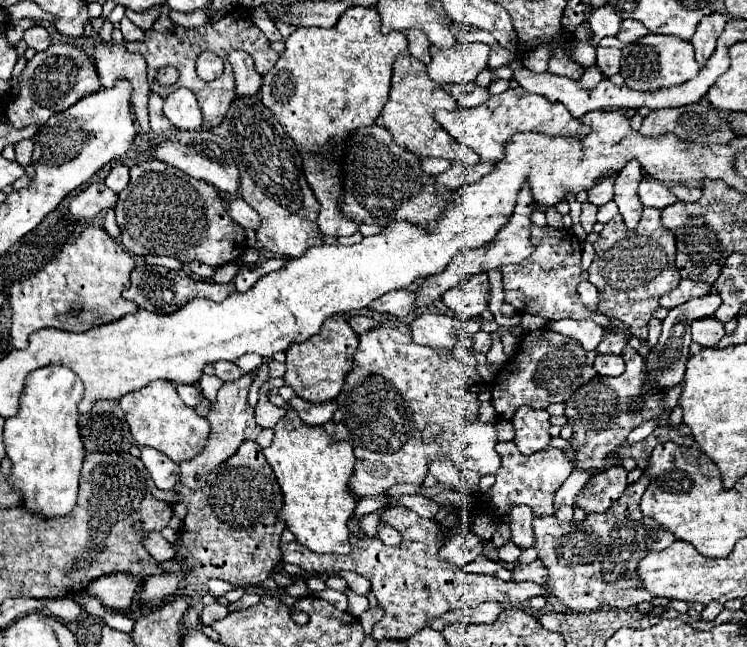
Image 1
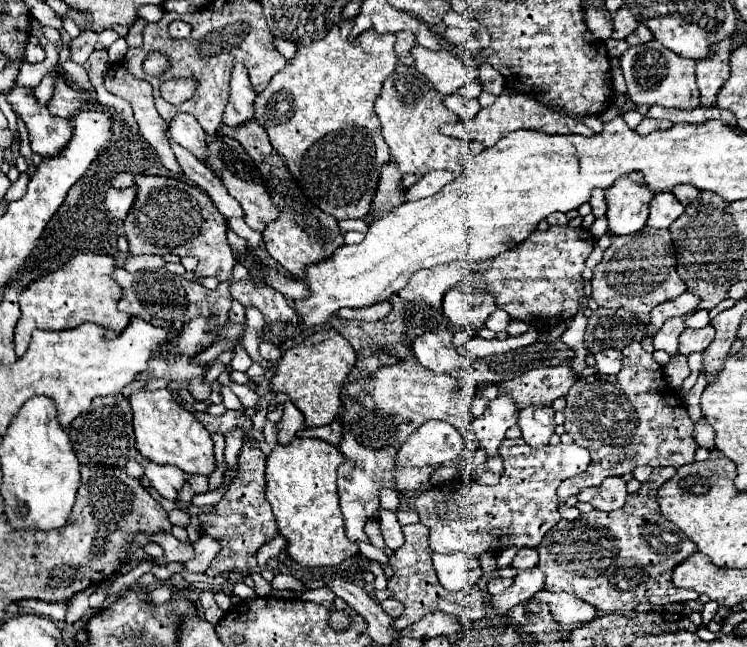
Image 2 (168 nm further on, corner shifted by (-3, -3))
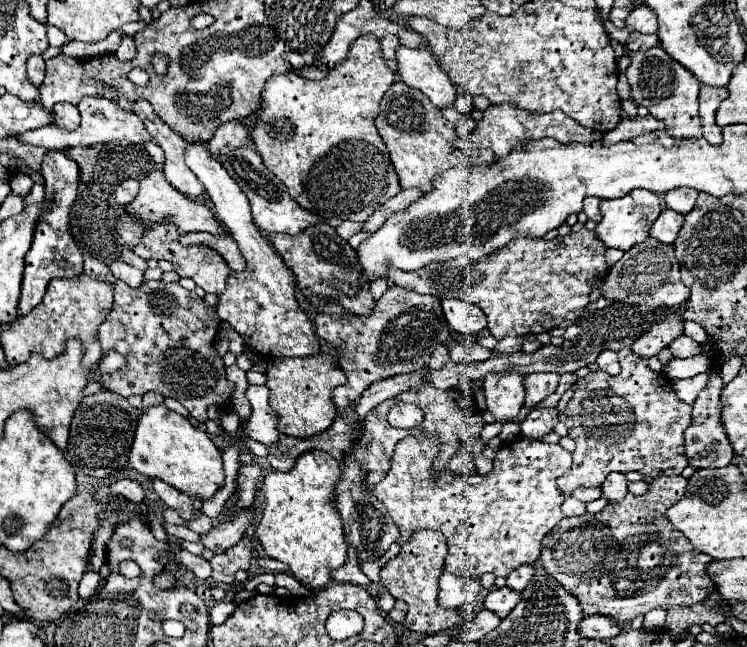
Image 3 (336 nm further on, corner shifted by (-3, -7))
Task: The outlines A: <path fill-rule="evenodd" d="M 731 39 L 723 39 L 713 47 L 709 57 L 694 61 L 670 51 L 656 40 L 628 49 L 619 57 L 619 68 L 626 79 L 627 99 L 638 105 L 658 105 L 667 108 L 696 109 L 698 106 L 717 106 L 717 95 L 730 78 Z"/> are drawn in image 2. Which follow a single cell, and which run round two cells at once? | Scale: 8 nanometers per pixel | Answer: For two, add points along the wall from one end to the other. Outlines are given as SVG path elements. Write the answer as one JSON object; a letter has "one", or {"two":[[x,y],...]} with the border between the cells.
{"A":{"two":[[697,61],[695,63],[695,74],[700,94],[700,105]]}}

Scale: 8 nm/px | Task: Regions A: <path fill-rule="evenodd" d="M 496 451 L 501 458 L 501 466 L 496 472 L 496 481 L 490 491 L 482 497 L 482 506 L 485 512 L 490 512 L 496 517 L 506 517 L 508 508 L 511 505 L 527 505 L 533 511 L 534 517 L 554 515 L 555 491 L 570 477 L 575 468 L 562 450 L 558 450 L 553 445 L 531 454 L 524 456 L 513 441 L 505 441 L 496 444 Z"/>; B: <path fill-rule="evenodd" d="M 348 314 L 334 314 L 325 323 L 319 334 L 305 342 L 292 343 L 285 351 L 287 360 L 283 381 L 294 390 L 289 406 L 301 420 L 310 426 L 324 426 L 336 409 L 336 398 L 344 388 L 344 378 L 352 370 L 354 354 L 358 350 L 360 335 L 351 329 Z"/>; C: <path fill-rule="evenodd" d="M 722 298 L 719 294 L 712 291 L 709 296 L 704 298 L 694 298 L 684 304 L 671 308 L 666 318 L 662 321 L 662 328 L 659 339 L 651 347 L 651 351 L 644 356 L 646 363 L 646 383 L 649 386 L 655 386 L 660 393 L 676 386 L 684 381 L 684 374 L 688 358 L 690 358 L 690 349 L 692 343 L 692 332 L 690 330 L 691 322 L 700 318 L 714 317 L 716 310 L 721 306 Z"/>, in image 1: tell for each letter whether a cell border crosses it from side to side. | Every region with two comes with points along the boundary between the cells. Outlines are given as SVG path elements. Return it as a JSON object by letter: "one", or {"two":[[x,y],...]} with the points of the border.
{"A":"one","B":{"two":[[295,395],[313,402],[335,399]]},"C":"one"}

